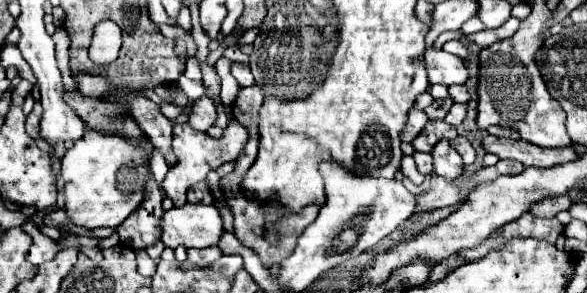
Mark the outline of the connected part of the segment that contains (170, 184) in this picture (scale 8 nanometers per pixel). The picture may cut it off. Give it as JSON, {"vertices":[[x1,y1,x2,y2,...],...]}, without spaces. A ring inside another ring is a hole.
{"vertices":[[234,119,228,123,228,127,224,129,224,135,220,139,212,139,210,135,202,133,202,131,194,131,192,127,188,127,188,123,180,125,176,123,174,125,174,141,172,141,172,147,174,147,174,153,178,157,178,161,168,169,166,173,166,179,162,181,162,191,166,193,166,197,172,199,174,207,180,207,186,203,186,191,188,187,196,185,198,181,204,181,206,175,214,169,218,169,222,163,228,163,228,161,236,161,240,157,240,151,244,149,244,143,248,139,248,131,238,125]]}

